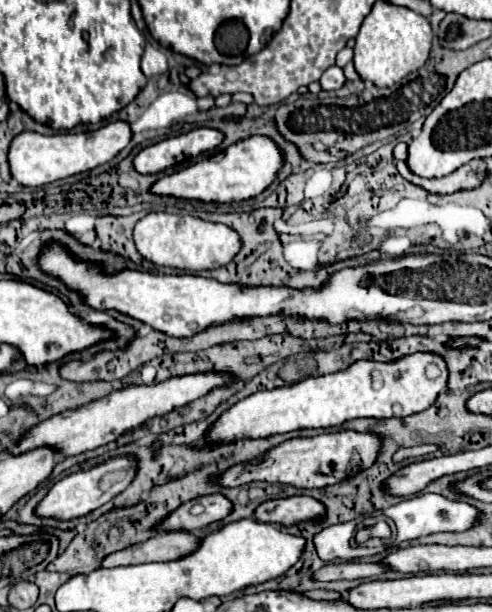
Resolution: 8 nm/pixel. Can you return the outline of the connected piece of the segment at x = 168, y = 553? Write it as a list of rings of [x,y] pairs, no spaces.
[[[160,532],[144,542],[130,544],[124,550],[112,552],[102,560],[102,568],[114,568],[124,564],[146,564],[166,562],[190,554],[198,548],[198,536],[188,532]]]

